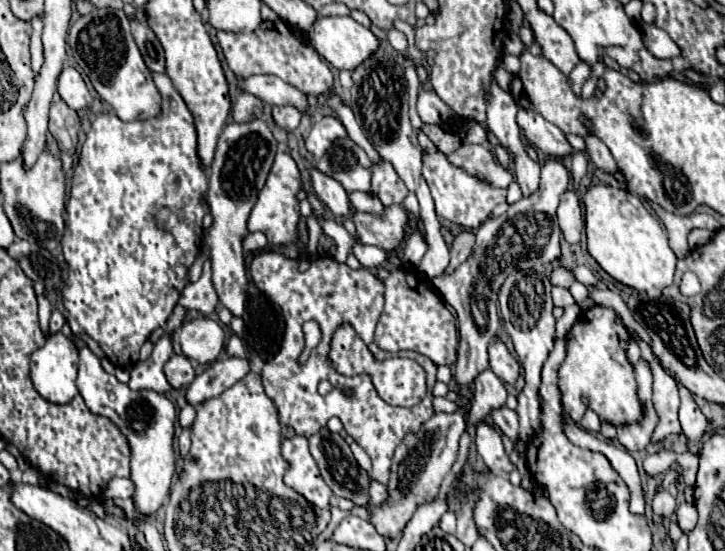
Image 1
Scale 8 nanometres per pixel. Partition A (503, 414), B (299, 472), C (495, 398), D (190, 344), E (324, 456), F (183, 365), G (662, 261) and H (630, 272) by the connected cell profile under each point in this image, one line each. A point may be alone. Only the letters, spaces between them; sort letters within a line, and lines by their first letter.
A
B
C
D
E
F
G H

